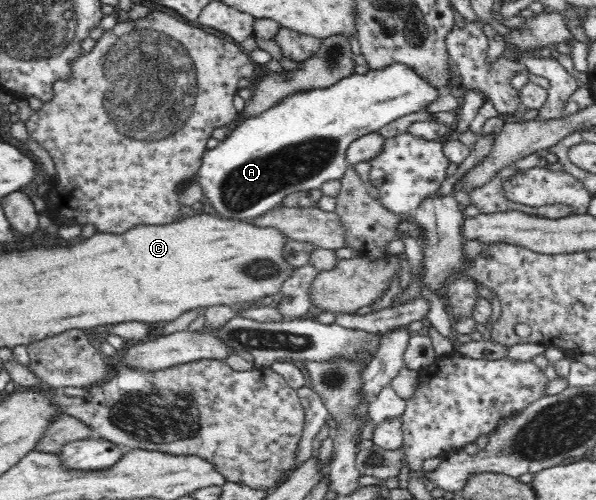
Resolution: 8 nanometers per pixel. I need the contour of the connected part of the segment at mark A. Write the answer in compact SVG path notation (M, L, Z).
M404 64L391 65L383 70L371 69L366 74L355 73L329 88L298 92L283 100L283 104L267 110L263 116L241 122L215 150L207 150L194 181L203 188L202 200L215 208L213 214L241 221L256 219L280 206L285 194L312 191L330 181L341 180L349 168L347 150L355 140L377 133L398 118L421 111L439 98L440 93L447 91L437 91Z

